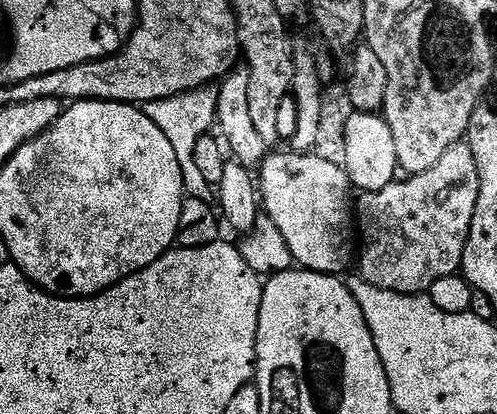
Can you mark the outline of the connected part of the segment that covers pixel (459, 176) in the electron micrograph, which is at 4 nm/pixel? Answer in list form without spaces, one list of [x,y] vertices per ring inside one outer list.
[[[468,142],[451,145],[431,169],[421,175],[406,178],[406,183],[394,181],[381,191],[362,190],[357,201],[357,227],[361,230],[361,283],[369,283],[375,289],[394,291],[404,295],[420,295],[428,292],[437,282],[456,276],[461,269],[463,249],[475,217],[475,205],[481,182],[475,157]]]

